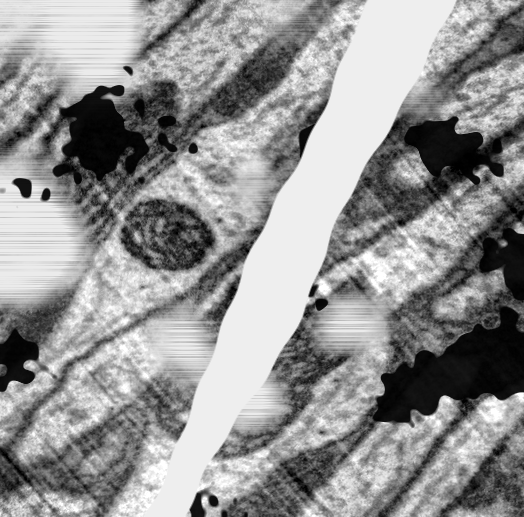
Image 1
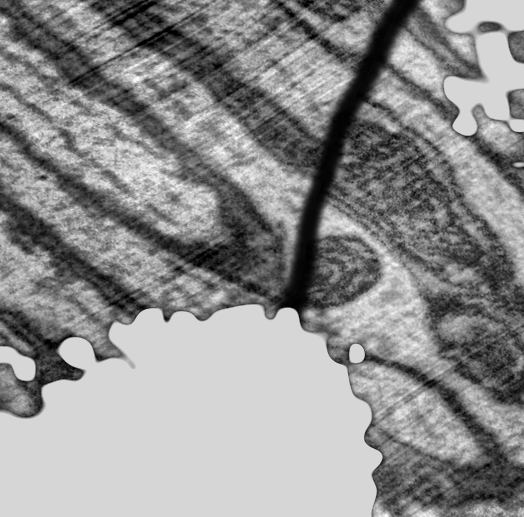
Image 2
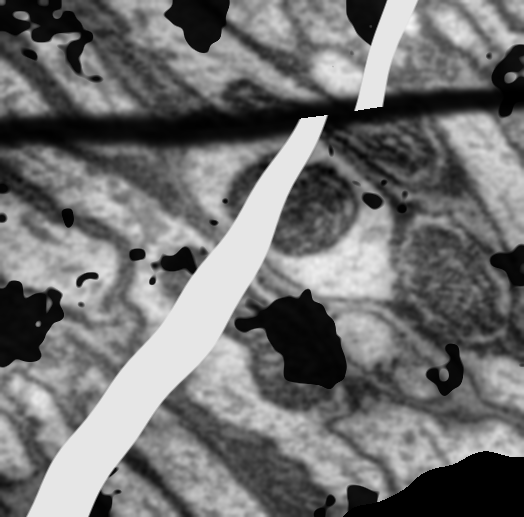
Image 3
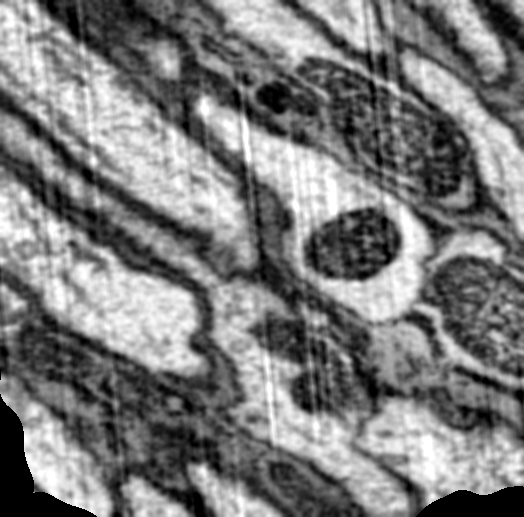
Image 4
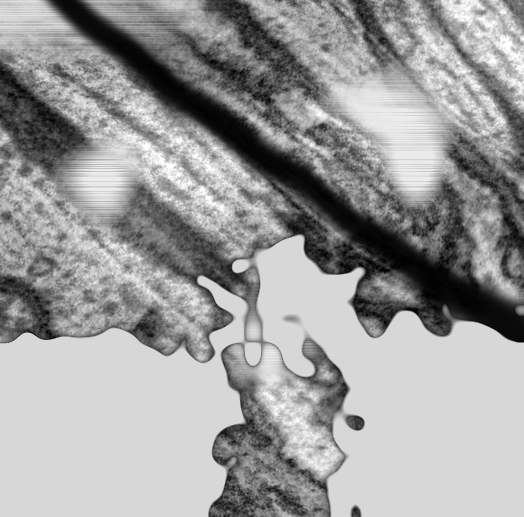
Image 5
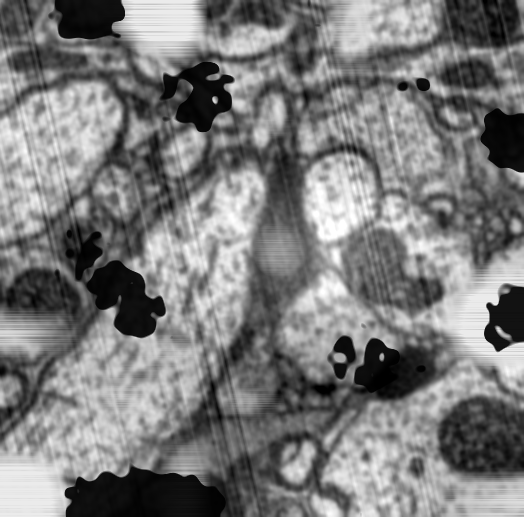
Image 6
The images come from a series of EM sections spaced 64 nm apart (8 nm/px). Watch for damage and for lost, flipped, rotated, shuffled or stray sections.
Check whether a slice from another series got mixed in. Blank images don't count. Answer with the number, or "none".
6

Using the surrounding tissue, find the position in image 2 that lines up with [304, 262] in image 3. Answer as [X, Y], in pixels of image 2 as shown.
[312, 316]

